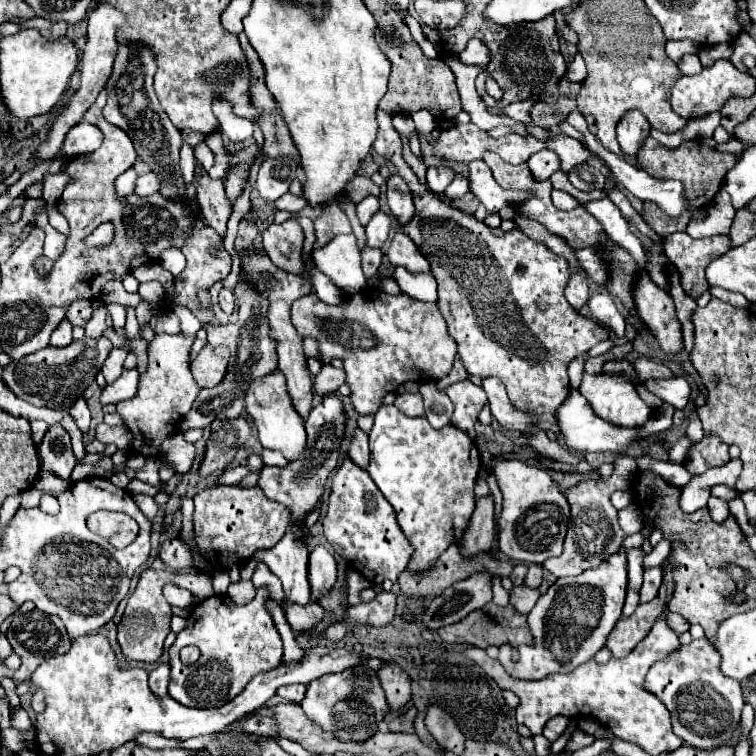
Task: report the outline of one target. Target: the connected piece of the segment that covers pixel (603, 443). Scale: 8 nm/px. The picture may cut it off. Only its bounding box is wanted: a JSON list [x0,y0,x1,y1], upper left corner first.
[557,390,639,454]

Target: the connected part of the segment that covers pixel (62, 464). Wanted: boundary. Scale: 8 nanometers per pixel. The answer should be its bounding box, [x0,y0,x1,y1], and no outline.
[37,424,75,480]

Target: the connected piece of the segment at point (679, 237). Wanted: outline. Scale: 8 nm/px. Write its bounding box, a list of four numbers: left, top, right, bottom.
[663,232,731,298]

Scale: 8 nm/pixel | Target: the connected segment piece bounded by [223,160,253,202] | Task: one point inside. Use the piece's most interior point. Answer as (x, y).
(235, 182)

